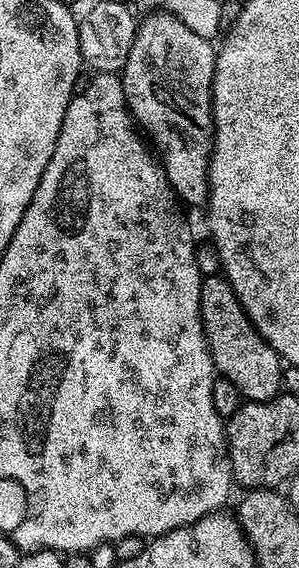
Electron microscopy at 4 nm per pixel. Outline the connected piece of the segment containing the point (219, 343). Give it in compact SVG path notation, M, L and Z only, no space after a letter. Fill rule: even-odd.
M223 275L206 276L201 282L201 322L211 351L213 368L224 380L235 383L245 401L270 401L283 389L283 362L280 355L259 335L243 311L231 283Z

